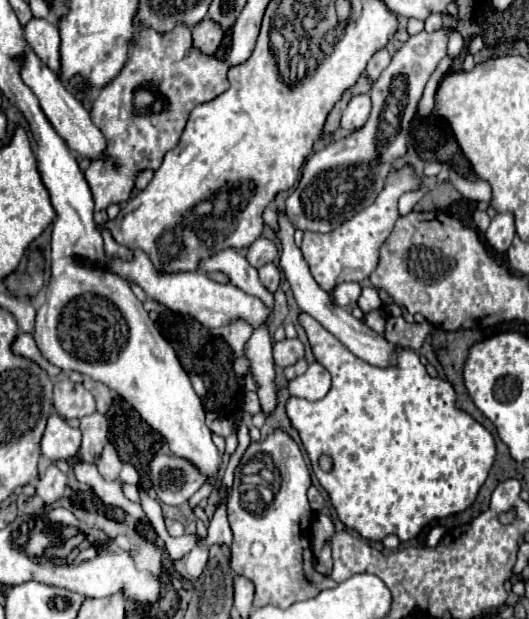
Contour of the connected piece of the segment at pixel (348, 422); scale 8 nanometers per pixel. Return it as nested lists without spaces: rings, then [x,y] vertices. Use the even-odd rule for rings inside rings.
[[[300,314],[300,322],[306,328],[316,360],[332,374],[332,388],[316,402],[290,398],[286,412],[292,426],[298,430],[312,470],[320,486],[328,492],[342,524],[368,540],[382,540],[384,536],[394,534],[400,542],[406,542],[418,536],[420,528],[430,522],[466,510],[474,502],[492,468],[496,448],[492,434],[472,416],[456,408],[456,396],[450,382],[430,378],[416,352],[398,350],[398,366],[376,368],[354,356],[308,314]],[[320,454],[330,454],[334,458],[336,466],[332,472],[320,470]]]

